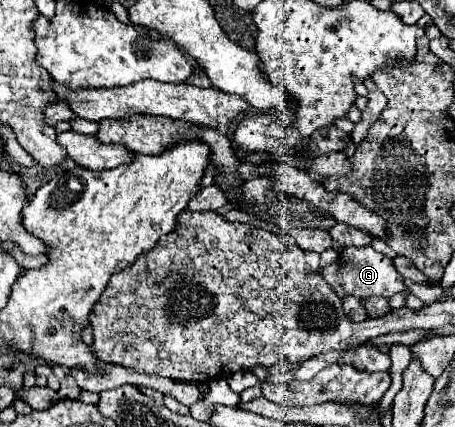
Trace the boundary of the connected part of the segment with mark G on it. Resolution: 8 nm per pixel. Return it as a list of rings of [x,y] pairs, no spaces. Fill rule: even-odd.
[[[364,246],[364,248],[344,248],[338,256],[336,262],[332,262],[330,266],[326,266],[326,270],[320,272],[322,278],[334,288],[334,292],[344,298],[348,294],[360,296],[360,298],[370,298],[370,296],[394,296],[396,292],[406,290],[404,286],[404,278],[396,272],[392,258],[376,252],[372,246]]]

